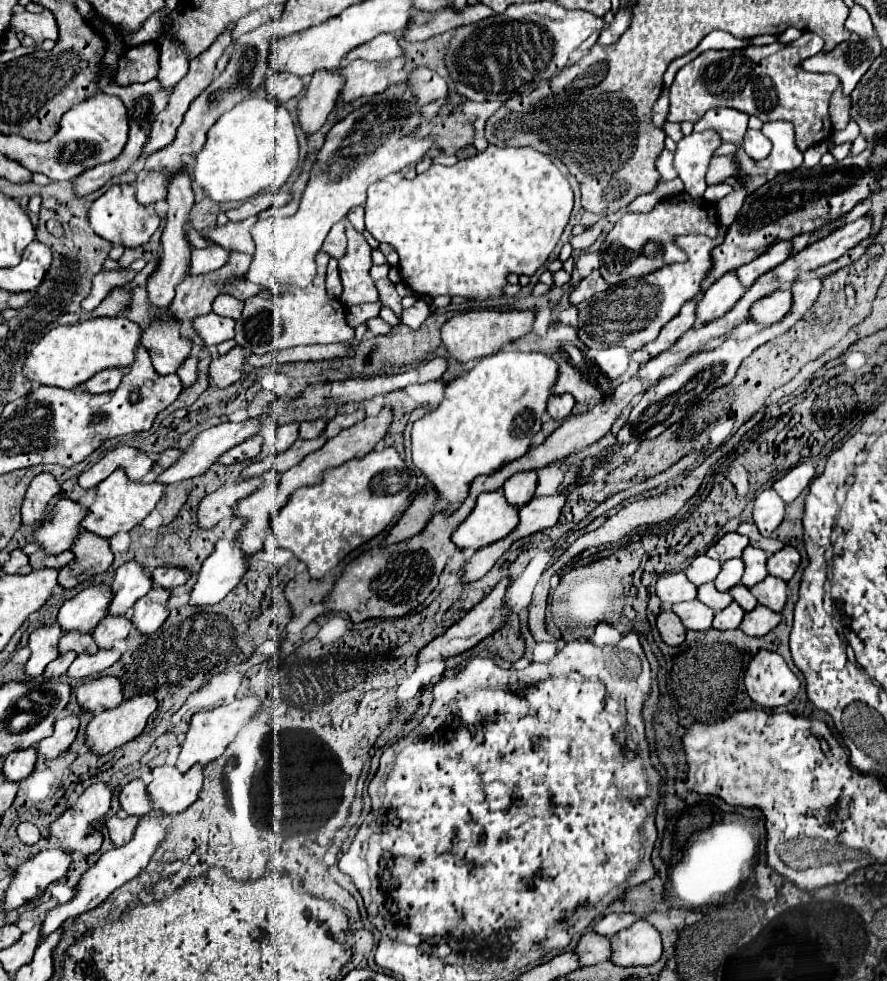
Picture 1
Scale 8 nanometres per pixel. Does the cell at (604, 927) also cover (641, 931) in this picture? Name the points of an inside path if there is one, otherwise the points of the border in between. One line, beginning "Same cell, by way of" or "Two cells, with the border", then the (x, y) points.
Two cells, with the border (611, 939), (620, 930), (629, 928), (641, 919)

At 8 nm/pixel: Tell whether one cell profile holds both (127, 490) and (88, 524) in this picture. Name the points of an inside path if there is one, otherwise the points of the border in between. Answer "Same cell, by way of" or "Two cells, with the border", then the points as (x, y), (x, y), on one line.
Same cell, by way of (128, 504), (107, 521)

